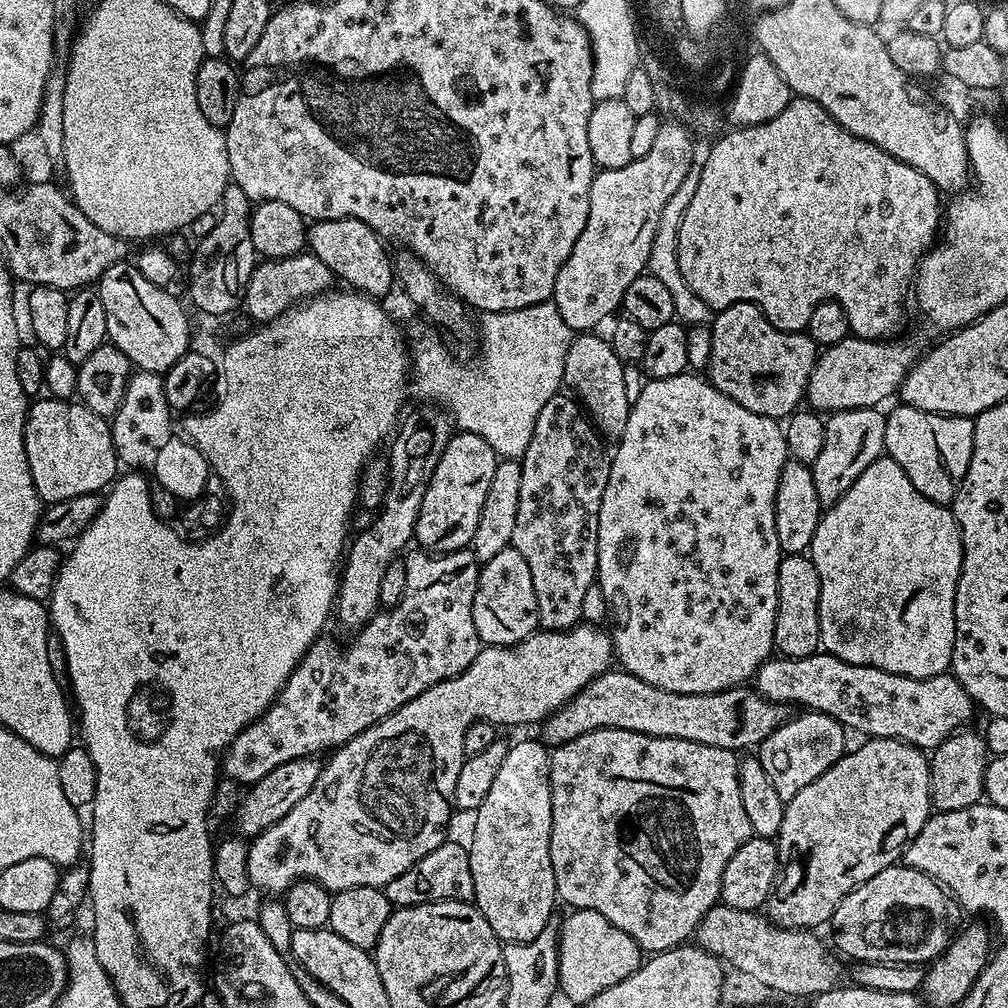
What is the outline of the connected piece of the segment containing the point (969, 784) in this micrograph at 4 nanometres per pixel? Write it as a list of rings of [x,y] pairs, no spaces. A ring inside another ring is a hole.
[[[961,730],[947,736],[937,748],[930,752],[930,798],[932,807],[938,812],[949,812],[950,810],[966,810],[966,806],[974,806],[985,799],[984,775],[988,769],[990,753],[979,731],[968,732]]]

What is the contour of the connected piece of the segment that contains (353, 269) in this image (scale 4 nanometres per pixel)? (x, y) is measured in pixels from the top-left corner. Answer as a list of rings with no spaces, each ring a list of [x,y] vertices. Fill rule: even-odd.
[[[334,218],[333,220],[314,220],[306,228],[306,244],[310,251],[318,257],[325,266],[330,266],[333,277],[337,281],[345,280],[347,287],[353,292],[359,292],[373,298],[384,298],[384,295],[394,288],[394,260],[386,249],[385,241],[366,222],[358,222],[358,218]]]

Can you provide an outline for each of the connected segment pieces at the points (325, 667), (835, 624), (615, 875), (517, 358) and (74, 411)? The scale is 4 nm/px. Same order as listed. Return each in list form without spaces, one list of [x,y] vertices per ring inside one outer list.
[[[460,548],[456,552],[441,552],[439,554],[429,554],[424,550],[416,550],[412,557],[407,557],[404,560],[404,564],[406,570],[405,592],[396,606],[389,607],[387,610],[377,611],[376,615],[353,635],[356,637],[345,648],[339,648],[334,641],[327,640],[327,638],[321,638],[312,643],[307,652],[305,652],[304,657],[298,662],[298,666],[290,674],[290,678],[282,686],[280,693],[276,695],[274,703],[254,723],[244,727],[232,739],[231,744],[224,749],[222,753],[223,775],[228,775],[230,779],[244,784],[243,786],[251,786],[258,783],[266,774],[270,774],[270,770],[274,770],[286,762],[297,760],[303,756],[316,756],[321,754],[320,752],[325,751],[324,753],[327,753],[329,750],[335,750],[346,741],[354,739],[358,733],[365,732],[370,726],[377,724],[378,721],[386,719],[391,712],[398,710],[406,702],[418,698],[418,694],[422,694],[422,690],[430,690],[430,686],[462,674],[462,670],[466,670],[466,666],[470,666],[470,662],[474,662],[474,658],[479,654],[482,647],[478,634],[474,630],[474,614],[472,613],[476,583],[480,577],[482,567],[481,561],[477,560],[474,553],[468,548]]]
[[[887,454],[879,456],[874,462],[870,462],[870,466],[866,466],[866,470],[862,470],[862,474],[858,474],[858,482],[854,482],[854,486],[850,486],[850,490],[846,490],[846,494],[842,494],[842,498],[838,498],[838,502],[831,505],[821,515],[818,526],[814,530],[814,538],[810,555],[814,566],[818,570],[818,582],[820,583],[820,597],[818,598],[818,622],[820,623],[820,646],[823,651],[828,652],[831,656],[842,658],[851,664],[858,666],[874,666],[878,670],[886,670],[890,674],[902,674],[910,678],[930,678],[931,676],[945,675],[952,666],[952,651],[954,650],[954,594],[958,586],[958,578],[960,577],[960,567],[962,566],[962,558],[964,557],[964,547],[960,541],[960,527],[956,525],[956,517],[953,516],[951,507],[943,504],[935,504],[930,498],[926,498],[922,494],[918,494],[918,490],[914,490],[914,482],[910,482],[910,478],[906,478],[906,470],[902,470],[902,466],[898,466],[898,462],[894,462],[894,458],[890,458]]]
[[[603,728],[590,734],[582,734],[565,744],[557,744],[551,749],[552,769],[548,777],[552,787],[552,829],[550,830],[550,862],[554,866],[556,895],[569,905],[569,909],[585,908],[610,918],[618,930],[626,930],[630,938],[645,953],[666,952],[678,948],[695,933],[696,927],[706,913],[720,900],[720,887],[724,881],[726,862],[734,858],[734,850],[752,839],[750,821],[742,806],[739,789],[740,760],[737,753],[718,746],[702,746],[702,742],[690,742],[682,738],[658,738],[638,734],[634,730]]]
[[[545,302],[543,304],[535,304],[534,306],[526,306],[522,310],[506,310],[505,312],[486,312],[479,317],[478,320],[478,336],[480,332],[480,364],[459,364],[454,357],[448,353],[448,348],[435,336],[437,333],[424,332],[416,341],[410,344],[410,384],[416,392],[421,396],[421,401],[427,402],[432,406],[442,406],[444,411],[452,417],[453,425],[461,432],[469,432],[470,434],[478,434],[482,438],[486,438],[486,442],[490,442],[490,446],[496,451],[497,457],[500,458],[520,458],[523,457],[526,446],[530,442],[530,434],[534,434],[534,422],[538,422],[538,410],[542,410],[542,406],[546,406],[546,402],[550,402],[550,398],[554,398],[561,391],[564,384],[564,359],[570,350],[574,333],[570,326],[566,326],[566,322],[562,322],[562,314],[558,314],[555,304]]]
[[[33,399],[28,405],[24,445],[26,462],[41,501],[65,500],[91,492],[100,494],[117,479],[118,461],[112,441],[112,425],[82,403]]]

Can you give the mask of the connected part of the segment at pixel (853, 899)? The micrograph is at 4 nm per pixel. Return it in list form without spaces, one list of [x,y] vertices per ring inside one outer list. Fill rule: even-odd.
[[[893,866],[882,870],[882,874],[874,874],[874,878],[862,882],[853,892],[846,894],[832,915],[830,928],[836,931],[837,946],[846,955],[853,956],[853,961],[924,966],[943,956],[961,923],[960,916],[962,917],[961,909],[953,900],[952,893],[937,880],[932,880],[913,868]]]

